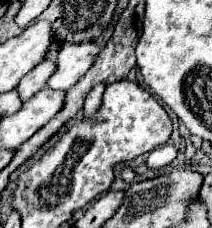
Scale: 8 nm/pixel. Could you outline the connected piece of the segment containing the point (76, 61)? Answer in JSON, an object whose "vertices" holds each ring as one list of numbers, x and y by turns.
{"vertices":[[94,40,80,44,62,44,56,60,58,70,48,80,48,86,54,90,72,88,72,84,76,84,88,72,88,68,92,68,100,50,102,48]]}

